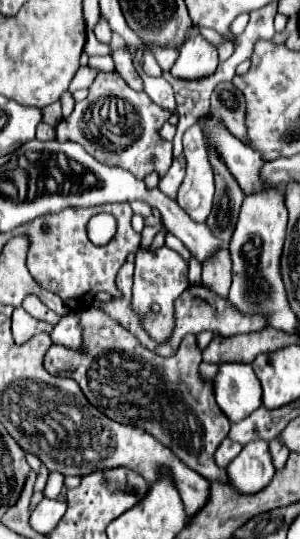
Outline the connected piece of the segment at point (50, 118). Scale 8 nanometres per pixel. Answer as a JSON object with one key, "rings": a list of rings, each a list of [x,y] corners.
{"rings":[[[55,101],[53,105],[47,105],[47,107],[43,109],[43,121],[45,121],[47,125],[55,127],[55,125],[61,121],[61,113],[59,113],[59,109],[61,109],[61,101]]]}

